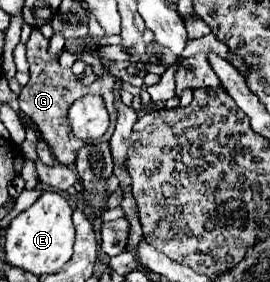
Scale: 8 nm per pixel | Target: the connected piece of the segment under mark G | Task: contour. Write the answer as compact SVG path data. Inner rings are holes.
M33 29L31 31L31 37L27 41L27 63L29 63L29 69L31 69L31 79L29 83L21 89L21 95L19 95L19 107L21 107L21 113L25 113L25 117L37 127L37 131L41 133L41 137L49 143L57 163L61 165L67 165L67 167L73 167L75 163L75 157L77 157L77 151L87 145L85 141L77 139L73 133L69 133L69 123L67 123L67 111L71 107L71 103L87 93L91 95L101 95L103 101L105 101L105 107L109 109L110 115L110 129L107 134L102 138L102 142L109 141L113 131L115 129L115 123L117 121L117 113L115 111L113 103L113 77L111 75L103 75L101 79L97 79L95 83L91 85L83 85L73 73L71 69L63 69L55 57L51 57L47 53L47 37L43 37L43 33L39 29Z

